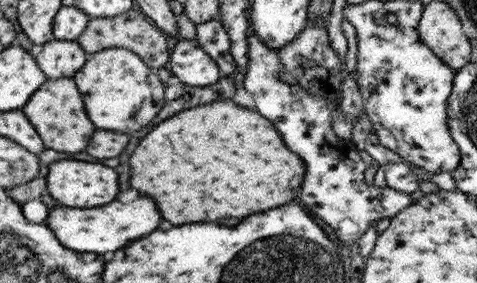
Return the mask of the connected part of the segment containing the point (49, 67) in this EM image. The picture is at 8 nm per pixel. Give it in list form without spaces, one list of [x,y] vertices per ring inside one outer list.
[[[52,40],[34,52],[35,60],[48,79],[72,77],[87,60],[87,53],[75,41]]]

